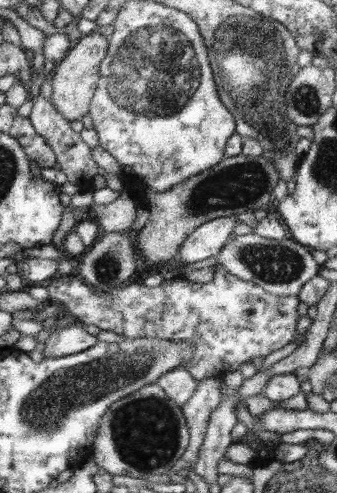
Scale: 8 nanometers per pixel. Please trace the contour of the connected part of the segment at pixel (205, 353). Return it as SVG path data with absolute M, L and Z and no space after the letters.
M216 263L214 279L208 283L188 281L182 276L164 279L156 287L144 284L131 283L119 286L112 293L99 292L93 286L76 279L76 276L63 276L45 283L50 301L60 303L65 310L83 324L94 324L101 330L116 332L124 339L154 338L168 341L188 341L194 343L194 353L181 364L184 370L190 372L196 380L204 381L218 376L219 372L232 372L239 370L244 362L252 358L266 357L268 354L279 350L292 342L295 338L298 320L299 298L297 296L276 296L266 292L261 286L253 282L242 280L230 274L221 264Z

